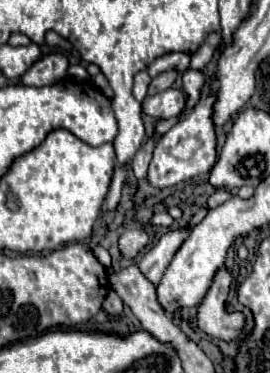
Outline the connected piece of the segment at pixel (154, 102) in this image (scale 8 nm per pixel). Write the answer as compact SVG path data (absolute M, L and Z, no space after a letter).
M167 89L155 97L145 97L143 111L155 119L177 117L185 107L185 95L181 89Z

